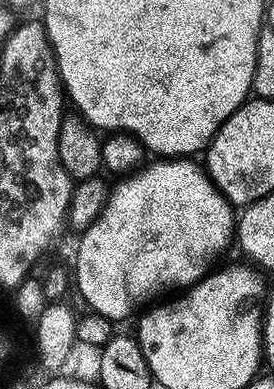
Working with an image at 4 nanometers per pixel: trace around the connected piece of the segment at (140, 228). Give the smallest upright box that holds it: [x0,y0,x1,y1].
[74,157,234,321]

